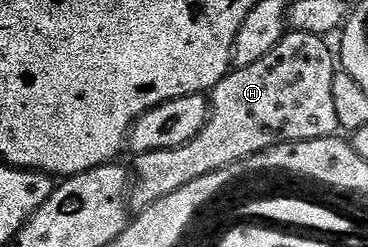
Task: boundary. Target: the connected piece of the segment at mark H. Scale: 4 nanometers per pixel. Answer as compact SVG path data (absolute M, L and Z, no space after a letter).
M289 30L254 65L237 67L229 70L228 75L218 81L218 85L210 92L208 120L198 133L186 145L174 149L154 149L154 153L142 153L135 156L134 182L130 187L130 207L133 212L144 211L154 201L162 201L162 197L170 197L170 193L178 193L182 185L190 185L190 181L198 181L198 177L206 177L215 171L228 171L232 166L243 164L251 155L262 153L279 143L297 143L298 141L314 141L322 137L333 137L340 131L338 117L334 106L334 77L338 70L334 51L328 48L329 40L322 35L302 33Z

